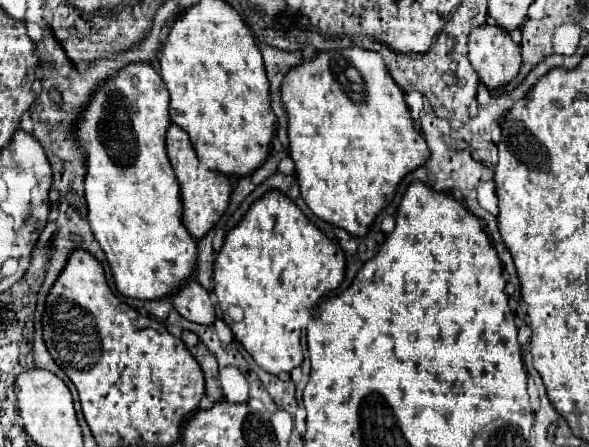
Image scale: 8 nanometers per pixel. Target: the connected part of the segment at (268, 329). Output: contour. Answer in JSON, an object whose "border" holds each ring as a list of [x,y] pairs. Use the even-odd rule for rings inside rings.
{"border":[[[268,191],[262,199],[258,199],[248,215],[226,235],[222,249],[216,253],[214,263],[214,293],[218,295],[218,303],[224,309],[224,321],[230,325],[236,341],[252,355],[252,359],[268,373],[280,375],[290,373],[300,367],[304,361],[302,355],[302,327],[308,323],[308,311],[312,305],[324,297],[326,293],[338,289],[344,279],[346,257],[344,251],[332,243],[314,223],[302,215],[296,203],[290,203],[286,195],[278,195],[278,191]],[[230,305],[238,305],[244,309],[244,321],[234,323],[226,309]]]}

